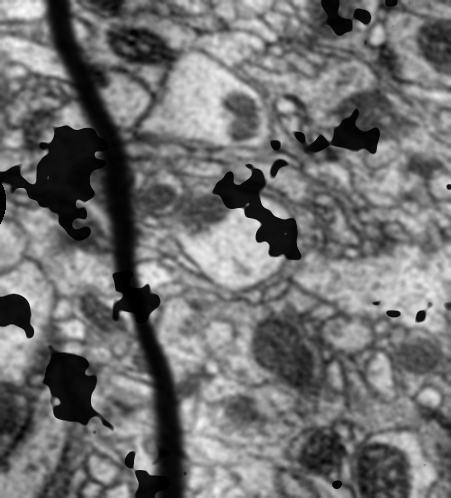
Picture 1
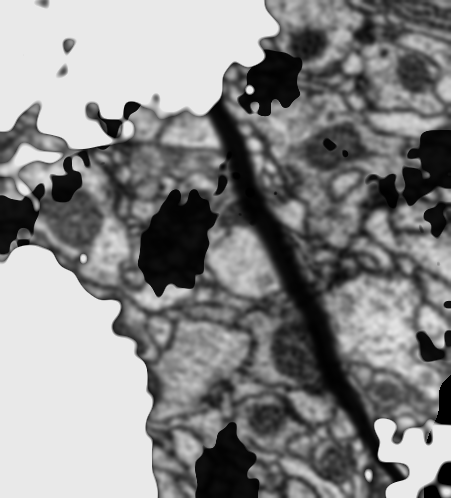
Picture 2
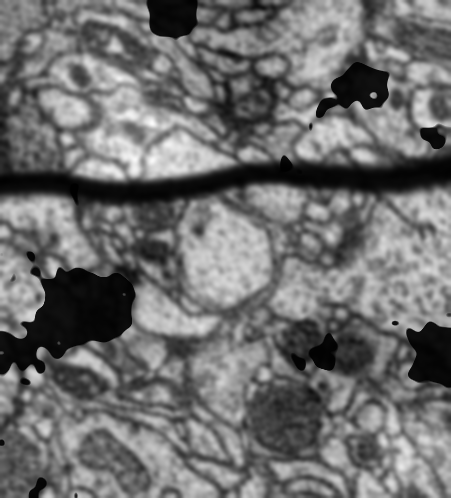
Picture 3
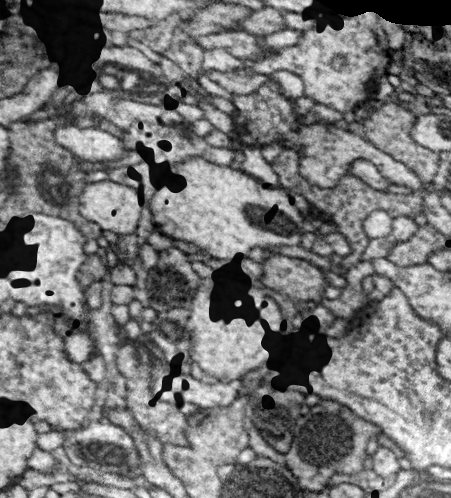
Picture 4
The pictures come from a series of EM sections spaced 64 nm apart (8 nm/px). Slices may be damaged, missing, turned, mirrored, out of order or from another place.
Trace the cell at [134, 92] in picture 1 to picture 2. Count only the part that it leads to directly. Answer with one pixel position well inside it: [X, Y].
[138, 118]

